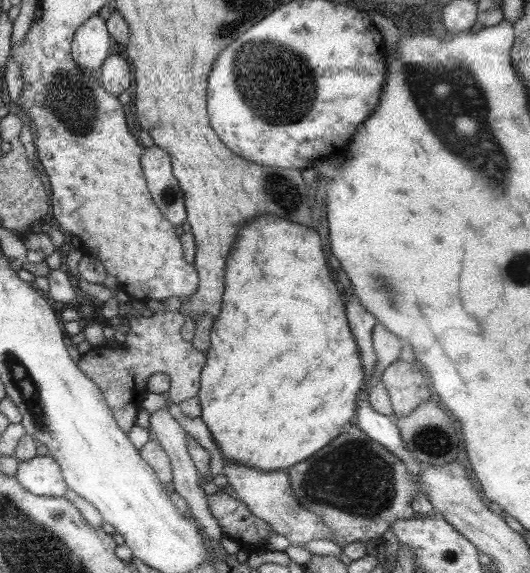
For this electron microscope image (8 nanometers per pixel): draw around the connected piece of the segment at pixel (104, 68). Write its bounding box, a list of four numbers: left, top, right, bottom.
[97,53,131,97]

